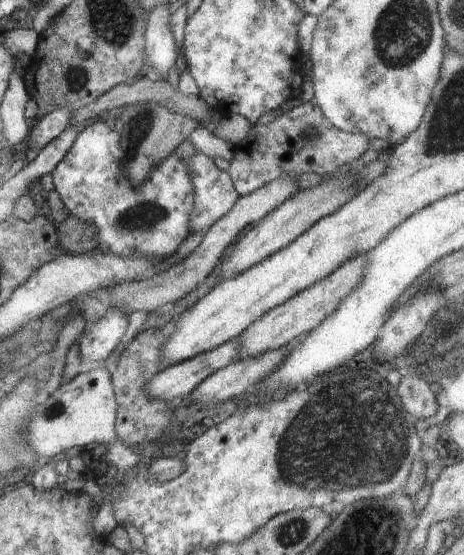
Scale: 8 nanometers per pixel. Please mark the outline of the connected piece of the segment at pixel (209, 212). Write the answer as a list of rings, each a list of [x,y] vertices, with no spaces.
[[[202,154],[191,155],[186,159],[188,177],[192,180],[193,206],[189,219],[189,234],[205,231],[208,226],[224,217],[240,197],[231,182],[227,171],[218,169],[213,159]]]

